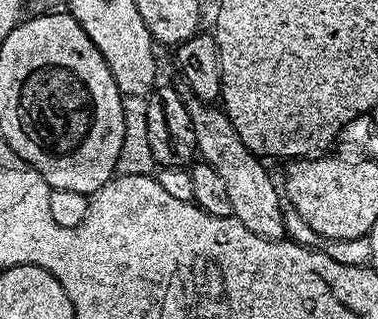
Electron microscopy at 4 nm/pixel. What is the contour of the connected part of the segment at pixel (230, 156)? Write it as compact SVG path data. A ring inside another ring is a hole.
M193 96L186 98L186 107L192 120L192 132L196 136L194 149L197 157L212 164L212 168L216 168L216 173L224 179L228 191L228 204L232 204L232 217L240 224L244 224L248 232L256 232L256 236L266 238L270 242L285 239L287 232L284 198L279 187L278 190L274 187L274 182L266 171L267 163L246 147L244 140L240 140L225 109L204 103Z

